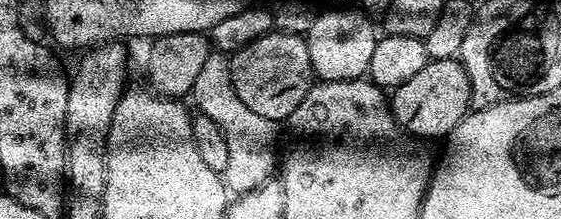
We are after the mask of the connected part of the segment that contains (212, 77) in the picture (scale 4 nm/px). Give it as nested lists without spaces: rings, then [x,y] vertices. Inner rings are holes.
[[[217,50],[210,51],[207,62],[203,62],[203,66],[199,69],[199,78],[195,78],[195,86],[192,90],[192,97],[197,98],[204,111],[215,118],[219,122],[219,126],[223,130],[223,134],[227,134],[227,170],[224,175],[230,181],[238,180],[239,183],[245,184],[241,186],[256,186],[262,184],[264,180],[270,179],[274,175],[275,165],[279,160],[279,148],[277,152],[277,128],[278,125],[270,120],[268,116],[264,116],[257,109],[252,108],[237,91],[236,85],[233,84],[233,76],[229,73],[231,60],[228,55]]]

